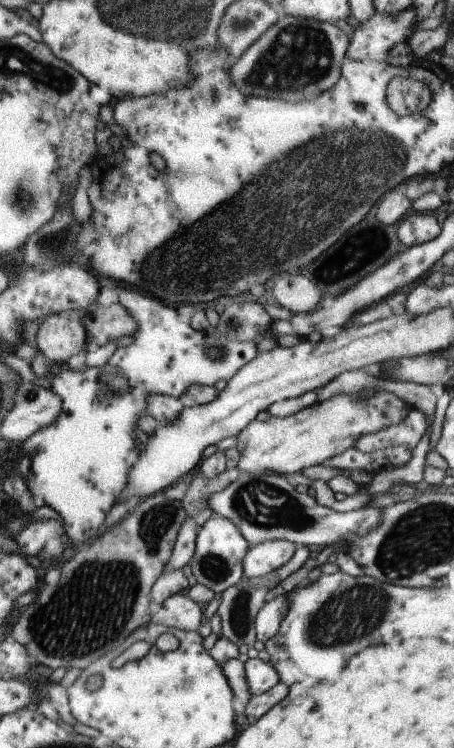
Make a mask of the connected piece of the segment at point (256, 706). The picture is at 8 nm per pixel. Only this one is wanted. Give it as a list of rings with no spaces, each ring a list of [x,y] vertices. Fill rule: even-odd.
[[[279,682],[264,694],[256,695],[250,698],[250,702],[244,706],[238,697],[234,697],[234,708],[236,708],[236,724],[238,730],[254,724],[261,716],[264,716],[270,708],[278,702],[282,702],[288,696],[290,686]]]

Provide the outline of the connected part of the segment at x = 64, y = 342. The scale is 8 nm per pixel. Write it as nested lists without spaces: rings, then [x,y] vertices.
[[[57,313],[48,315],[38,327],[36,346],[44,357],[63,365],[74,354],[87,353],[87,331],[81,321],[69,320]]]

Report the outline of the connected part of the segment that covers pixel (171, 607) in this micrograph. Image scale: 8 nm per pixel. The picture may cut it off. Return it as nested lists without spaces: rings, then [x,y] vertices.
[[[178,593],[167,598],[161,607],[153,608],[149,622],[196,632],[202,624],[203,612],[204,607],[190,600],[186,593]]]

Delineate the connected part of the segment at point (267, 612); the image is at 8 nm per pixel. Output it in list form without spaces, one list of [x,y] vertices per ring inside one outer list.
[[[284,595],[267,601],[260,609],[255,620],[257,639],[260,642],[265,643],[278,632],[282,620],[286,616],[288,606],[290,606],[288,595]]]

